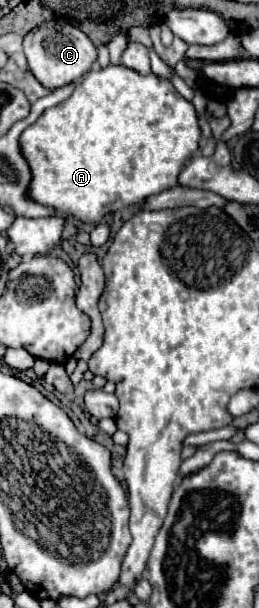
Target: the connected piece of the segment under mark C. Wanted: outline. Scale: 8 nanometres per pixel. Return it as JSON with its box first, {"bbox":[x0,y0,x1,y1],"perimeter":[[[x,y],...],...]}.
{"bbox":[24,19,96,89],"perimeter":[[[50,19],[34,27],[24,37],[24,53],[28,57],[30,71],[46,89],[58,89],[78,81],[84,73],[90,71],[90,67],[96,61],[96,47],[90,41],[90,37],[82,33],[78,27],[58,19]]]}

